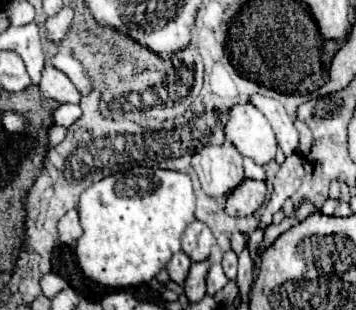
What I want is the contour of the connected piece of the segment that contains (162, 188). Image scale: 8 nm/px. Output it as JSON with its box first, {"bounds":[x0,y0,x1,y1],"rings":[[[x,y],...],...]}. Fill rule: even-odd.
{"bounds":[76,168,194,288],"rings":[[[132,168],[122,174],[108,176],[90,188],[86,188],[78,202],[78,214],[82,224],[82,236],[76,246],[76,258],[84,274],[108,288],[126,288],[148,284],[172,258],[174,250],[180,250],[184,228],[194,220],[194,190],[188,174],[172,170]]]}

